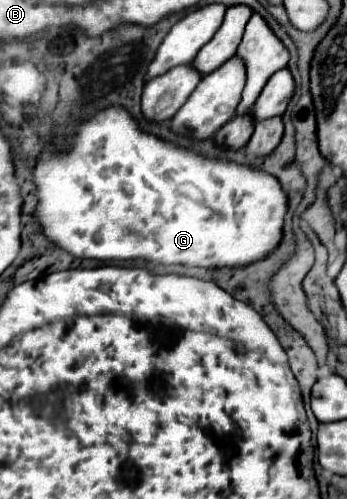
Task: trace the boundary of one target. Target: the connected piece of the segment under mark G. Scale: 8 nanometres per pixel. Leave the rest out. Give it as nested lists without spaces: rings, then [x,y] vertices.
[[[116,106],[114,110],[102,110],[102,114],[98,114],[98,118],[92,118],[90,122],[78,124],[78,126],[76,126],[76,134],[74,134],[74,138],[72,138],[72,148],[70,148],[70,152],[66,152],[66,154],[54,154],[50,148],[42,150],[42,154],[38,156],[36,168],[34,168],[34,186],[36,186],[38,206],[40,206],[40,210],[36,210],[36,218],[38,218],[38,222],[40,222],[42,230],[44,230],[44,234],[46,234],[56,246],[60,246],[62,250],[70,252],[70,254],[76,256],[76,258],[96,258],[96,260],[144,258],[144,260],[148,260],[148,262],[160,262],[160,264],[188,264],[188,266],[200,266],[200,268],[214,268],[214,266],[230,266],[230,268],[234,268],[234,266],[244,266],[244,264],[250,264],[250,262],[254,262],[254,260],[258,260],[258,258],[264,258],[270,250],[274,250],[276,244],[278,244],[278,240],[282,238],[282,224],[284,224],[284,216],[286,216],[286,194],[282,194],[282,186],[278,186],[278,182],[274,182],[274,178],[270,178],[268,174],[258,174],[258,170],[252,170],[252,168],[246,166],[246,164],[238,166],[238,164],[234,164],[234,162],[206,160],[204,156],[200,156],[200,154],[196,154],[196,152],[192,152],[192,150],[184,150],[184,148],[178,148],[178,146],[174,146],[174,144],[168,144],[168,142],[164,142],[164,140],[160,140],[160,138],[156,138],[156,136],[152,136],[152,134],[142,132],[142,130],[138,128],[138,122],[136,122],[134,118],[130,118],[130,114],[126,114],[126,110],[118,110],[118,106]]]

